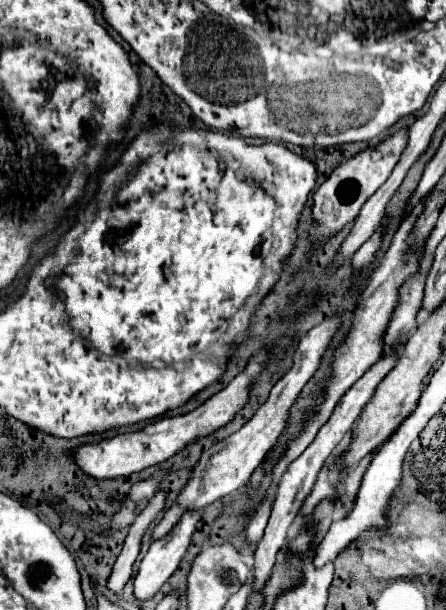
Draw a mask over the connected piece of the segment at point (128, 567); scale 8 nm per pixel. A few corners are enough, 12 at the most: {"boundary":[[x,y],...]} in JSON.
{"boundary":[[155,490],[129,528],[109,588],[121,592],[131,578],[141,538],[165,508],[167,490]]}

